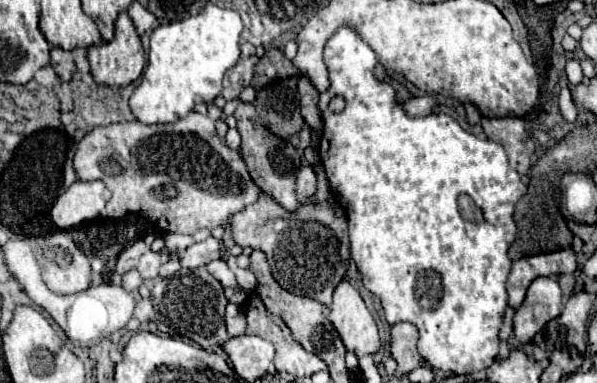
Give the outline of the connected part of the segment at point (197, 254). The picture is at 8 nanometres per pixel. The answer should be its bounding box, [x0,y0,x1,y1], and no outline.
[181,237,223,269]

